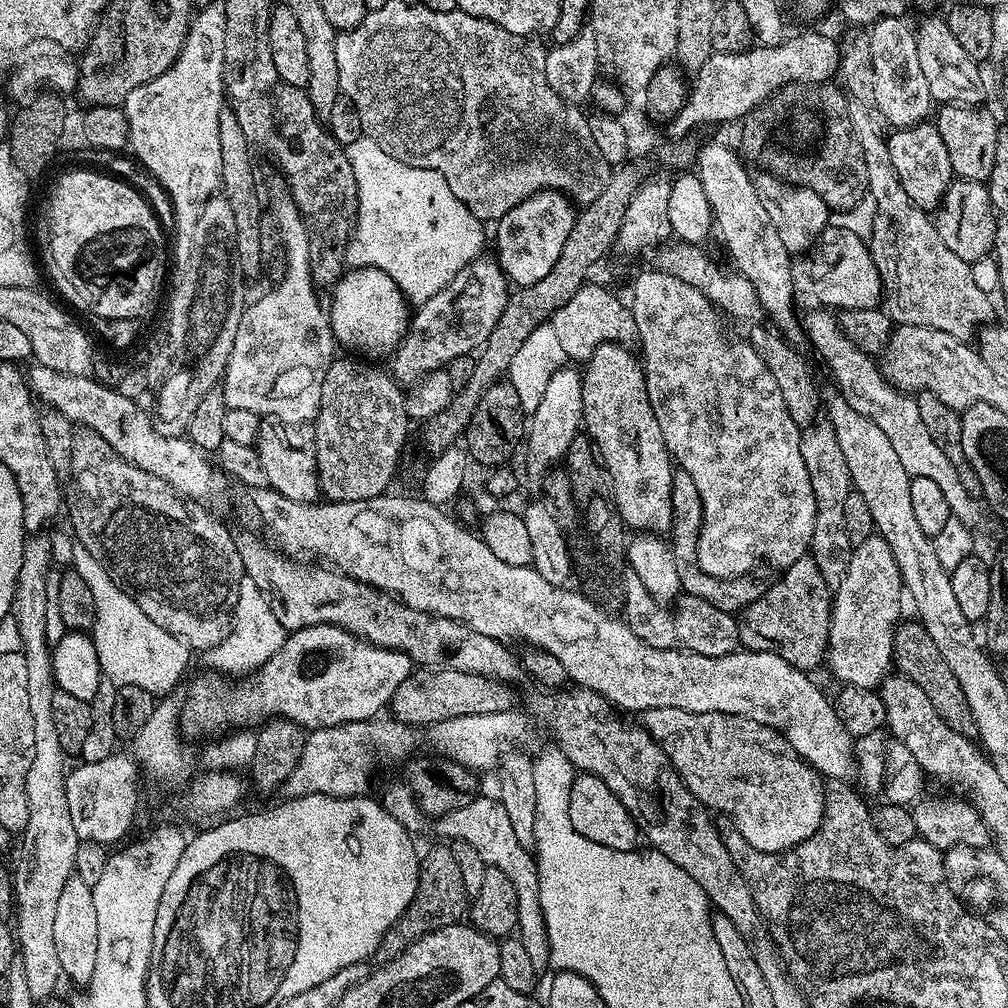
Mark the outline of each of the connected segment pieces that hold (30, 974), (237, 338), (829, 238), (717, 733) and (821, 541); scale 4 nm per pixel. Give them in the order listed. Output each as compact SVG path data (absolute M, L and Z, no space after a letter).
M29 535L25 539L22 550L22 570L18 570L18 582L11 611L11 615L18 622L18 634L22 634L22 651L26 658L26 694L30 697L30 714L34 718L34 754L30 762L30 770L26 774L26 802L30 802L30 822L26 822L26 830L21 839L24 841L20 844L20 861L16 864L16 870L14 868L14 938L18 943L18 958L22 962L22 970L26 970L26 986L30 986L30 994L37 1002L47 1001L55 993L52 991L55 990L56 983L62 980L58 949L54 947L54 918L62 888L75 873L74 854L81 841L74 830L74 822L70 822L70 806L66 806L66 782L64 781L66 753L62 750L62 742L58 742L58 733L52 717L52 703L54 694L58 690L52 673L52 654L46 634L46 606L50 602L48 568L52 567L52 551L48 536Z
M285 198L284 201L278 203L276 213L274 213L274 219L277 226L279 226L280 233L282 234L282 242L284 243L284 255L282 257L282 272L284 268L284 277L265 296L258 297L249 308L245 307L240 313L238 334L234 334L234 346L232 347L232 353L228 359L228 365L224 371L224 379L222 381L224 407L227 409L233 408L234 410L250 410L261 418L280 420L289 426L304 426L316 419L316 415L320 409L320 403L322 402L322 382L326 382L326 370L330 367L334 359L334 353L332 353L332 348L334 349L332 324L328 320L325 305L323 303L320 305L320 300L316 297L317 289L312 283L312 271L310 270L308 228L304 225L304 219L301 218L296 203L290 198Z
M831 226L822 230L820 239L807 252L793 259L792 287L799 295L813 296L817 305L832 310L874 308L882 300L880 275L865 237Z
M652 708L649 712L643 713L642 720L644 720L642 721L643 727L656 739L656 743L666 754L670 767L680 775L680 781L688 787L688 792L694 794L694 798L698 798L703 802L704 807L713 813L719 814L721 812L722 815L728 816L724 818L727 818L734 825L738 834L742 834L742 838L746 838L746 842L750 842L750 846L754 846L754 850L759 852L784 852L788 848L794 847L795 844L800 844L806 838L813 836L824 820L825 785L812 765L806 763L796 753L794 746L790 746L790 742L781 732L775 732L770 726L766 726L762 722L754 722L745 716L722 714L721 712L687 712L681 708Z
M827 418L820 419L809 423L801 431L800 449L806 462L806 474L810 474L810 487L814 490L816 507L810 554L814 562L818 562L818 570L825 582L835 586L842 582L842 578L846 578L846 566L850 566L854 547L846 530L846 498L853 487L850 470L846 466L846 458L842 458L842 446L838 446L832 422Z

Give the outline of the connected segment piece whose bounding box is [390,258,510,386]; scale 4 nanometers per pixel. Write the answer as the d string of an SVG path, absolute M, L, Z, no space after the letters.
M477 258L438 294L411 313L408 332L391 357L391 375L400 386L412 386L459 356L472 356L484 347L510 295L510 281L495 258Z

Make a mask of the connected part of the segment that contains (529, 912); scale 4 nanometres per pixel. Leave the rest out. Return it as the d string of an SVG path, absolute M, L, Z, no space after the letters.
M477 798L454 809L453 812L447 812L439 817L435 824L440 838L448 842L461 840L463 844L474 846L474 850L478 850L484 864L490 868L502 870L502 874L506 874L506 878L514 882L514 894L518 898L518 922L516 923L518 939L522 942L522 946L526 946L526 955L529 956L536 973L543 973L544 968L549 967L548 935L542 914L542 904L539 902L539 874L535 857L529 849L522 846L522 842L518 842L514 834L514 826L511 825L510 817L506 814L506 806L502 806L496 798L492 800Z

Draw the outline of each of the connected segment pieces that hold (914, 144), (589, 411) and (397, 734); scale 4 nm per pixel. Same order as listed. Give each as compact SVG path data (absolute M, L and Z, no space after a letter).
M925 122L909 128L898 128L887 137L890 159L894 162L894 174L898 182L902 182L902 190L906 190L906 198L914 202L914 206L925 210L940 207L940 199L953 182L950 158L946 154L946 145L942 142L942 134L938 134L935 123Z
M600 344L583 365L582 428L602 461L619 519L640 534L668 534L672 530L670 490L674 461L668 455L662 429L646 394L641 357L632 350L623 344Z
M373 718L333 728L318 728L307 733L297 768L285 781L282 792L285 797L309 796L363 796L369 791L368 779L376 759L400 760L411 757L417 751L416 736L411 727L395 718Z

